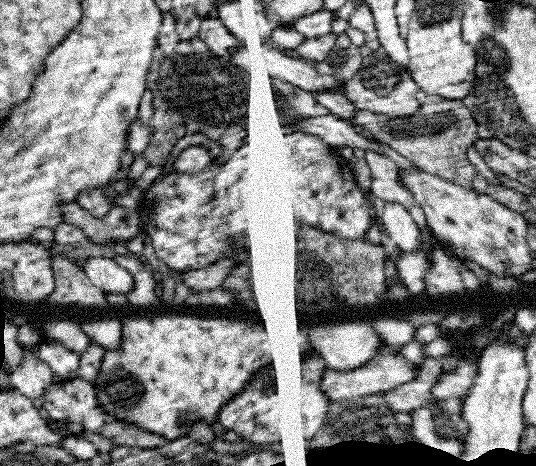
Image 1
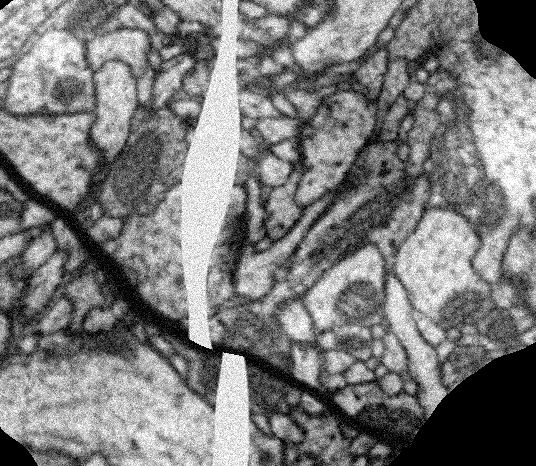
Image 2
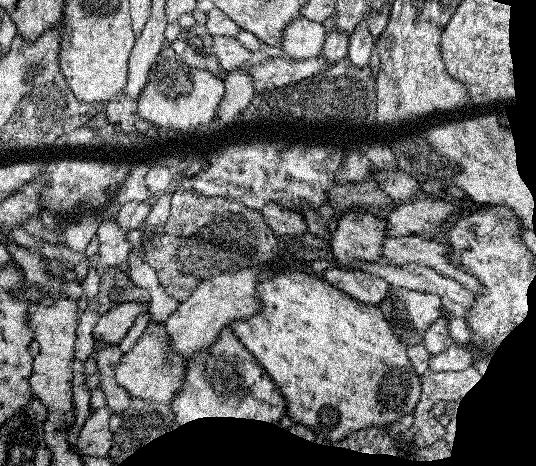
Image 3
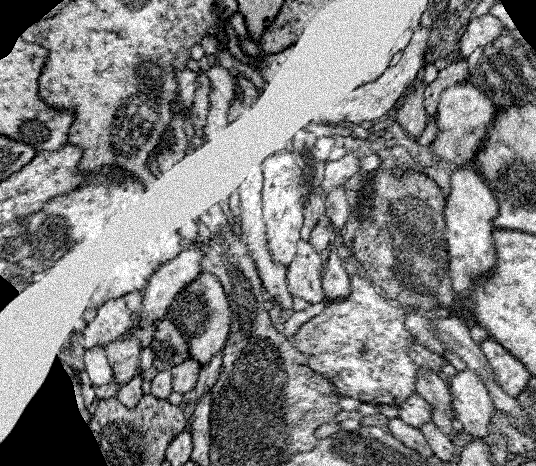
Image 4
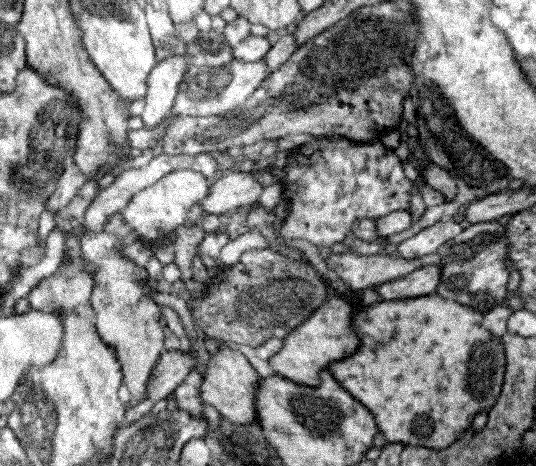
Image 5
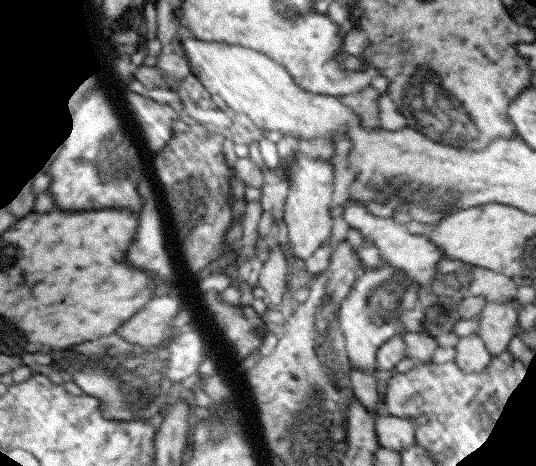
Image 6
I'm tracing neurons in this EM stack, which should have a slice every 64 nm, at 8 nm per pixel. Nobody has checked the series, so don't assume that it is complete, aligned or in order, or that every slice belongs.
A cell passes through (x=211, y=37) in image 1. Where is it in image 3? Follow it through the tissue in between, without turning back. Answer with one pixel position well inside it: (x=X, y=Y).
(x=337, y=44)

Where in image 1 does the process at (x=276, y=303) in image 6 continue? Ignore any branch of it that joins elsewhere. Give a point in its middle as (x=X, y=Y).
(x=383, y=171)

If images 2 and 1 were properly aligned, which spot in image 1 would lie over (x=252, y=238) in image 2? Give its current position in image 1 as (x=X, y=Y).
(x=353, y=167)

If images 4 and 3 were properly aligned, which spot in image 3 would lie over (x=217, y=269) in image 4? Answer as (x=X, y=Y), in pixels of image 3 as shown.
(x=149, y=124)

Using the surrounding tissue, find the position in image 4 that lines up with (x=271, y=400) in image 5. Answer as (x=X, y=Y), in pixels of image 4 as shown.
(x=482, y=150)

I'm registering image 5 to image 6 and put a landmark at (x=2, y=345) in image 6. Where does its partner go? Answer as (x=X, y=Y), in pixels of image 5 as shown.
(x=501, y=363)

